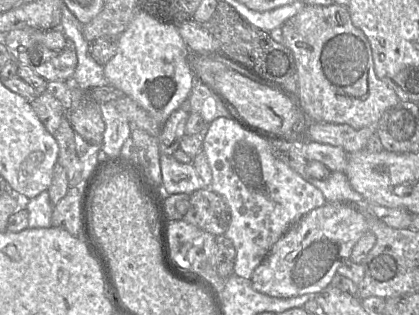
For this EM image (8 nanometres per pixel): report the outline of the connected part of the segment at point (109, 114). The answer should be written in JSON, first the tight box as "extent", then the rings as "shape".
{"extent":[100,103,131,159],"shape":[[[100,103],[100,111],[105,123],[101,154],[120,159],[121,148],[131,136],[131,124],[110,103]]]}

